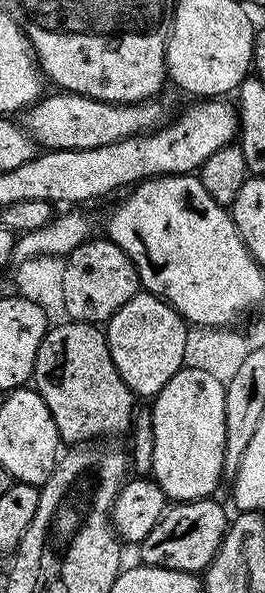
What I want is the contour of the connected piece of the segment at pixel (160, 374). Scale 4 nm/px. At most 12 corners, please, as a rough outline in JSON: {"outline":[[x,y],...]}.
{"outline":[[139,290],[105,324],[135,396],[181,371],[188,324]]}

